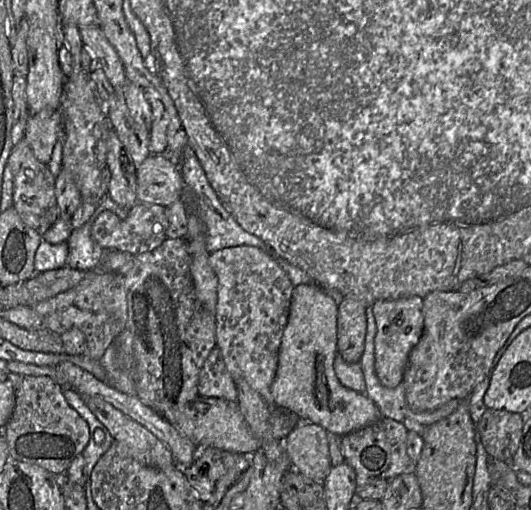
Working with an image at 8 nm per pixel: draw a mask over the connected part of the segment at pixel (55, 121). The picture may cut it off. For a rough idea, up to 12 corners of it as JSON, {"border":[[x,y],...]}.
{"border":[[61,110],[29,117],[24,139],[39,162],[49,163],[61,139]]}

